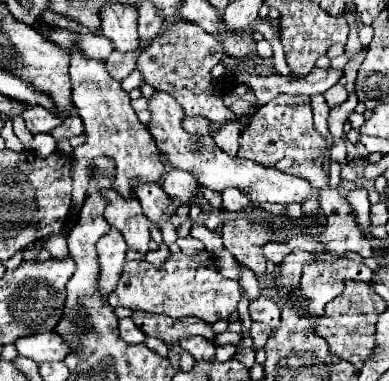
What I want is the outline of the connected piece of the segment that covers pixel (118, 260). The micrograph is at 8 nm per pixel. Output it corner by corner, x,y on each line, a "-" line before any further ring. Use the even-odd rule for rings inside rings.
111,228
105,236
99,238
97,252
99,252
99,266
101,266
99,288
101,288
101,294
107,296
117,286
117,278
123,270
125,252
127,252
123,234
117,228

